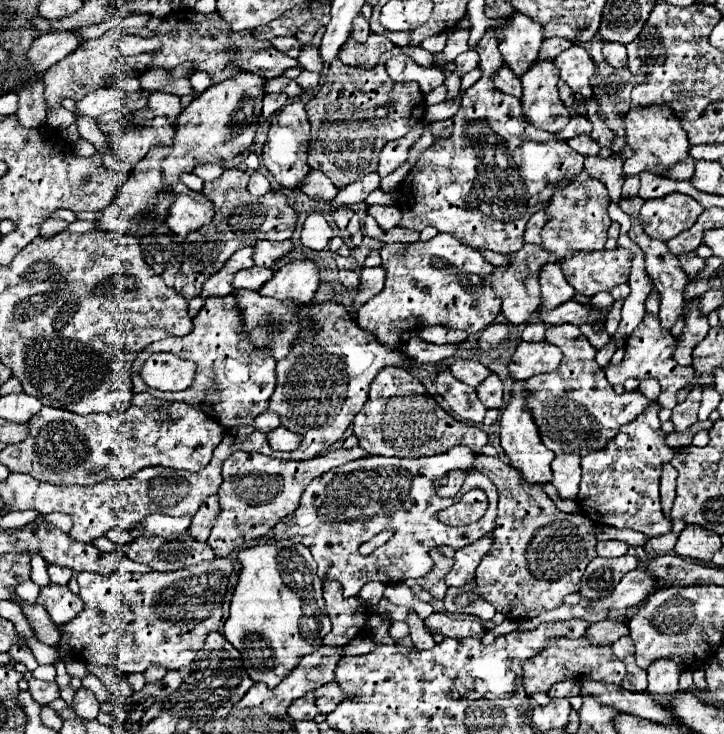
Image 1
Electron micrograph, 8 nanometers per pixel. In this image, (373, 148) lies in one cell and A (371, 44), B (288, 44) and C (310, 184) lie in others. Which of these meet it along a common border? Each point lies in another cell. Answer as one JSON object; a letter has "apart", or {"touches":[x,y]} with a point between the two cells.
{"A":{"touches":[358,66]},"B":"apart","C":{"touches":[321,171]}}

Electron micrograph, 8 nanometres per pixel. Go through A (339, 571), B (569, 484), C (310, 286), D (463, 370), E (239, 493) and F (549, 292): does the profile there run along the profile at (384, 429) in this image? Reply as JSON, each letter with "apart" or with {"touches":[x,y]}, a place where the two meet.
{"A":{"touches":[426,455]},"B":"apart","C":"apart","D":"apart","E":{"touches":[363,449]},"F":"apart"}

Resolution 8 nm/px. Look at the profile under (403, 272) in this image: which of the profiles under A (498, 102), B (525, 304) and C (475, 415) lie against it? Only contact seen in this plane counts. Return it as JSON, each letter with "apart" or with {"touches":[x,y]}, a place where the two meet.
{"A":{"touches":[459,240]},"B":{"touches":[493,290]},"C":"apart"}

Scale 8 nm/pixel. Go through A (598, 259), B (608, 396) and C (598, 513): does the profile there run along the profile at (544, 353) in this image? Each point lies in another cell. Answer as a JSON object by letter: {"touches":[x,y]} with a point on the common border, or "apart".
{"A":"apart","B":{"touches":[556,367]},"C":"apart"}

